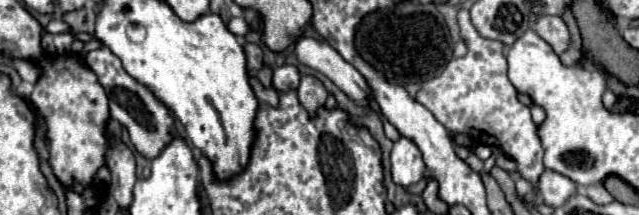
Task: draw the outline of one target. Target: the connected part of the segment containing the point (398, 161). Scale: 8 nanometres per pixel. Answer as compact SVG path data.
M400 137L394 143L392 153L390 153L390 163L392 163L394 183L402 187L410 187L418 183L426 173L426 165L422 161L418 147L406 137Z

